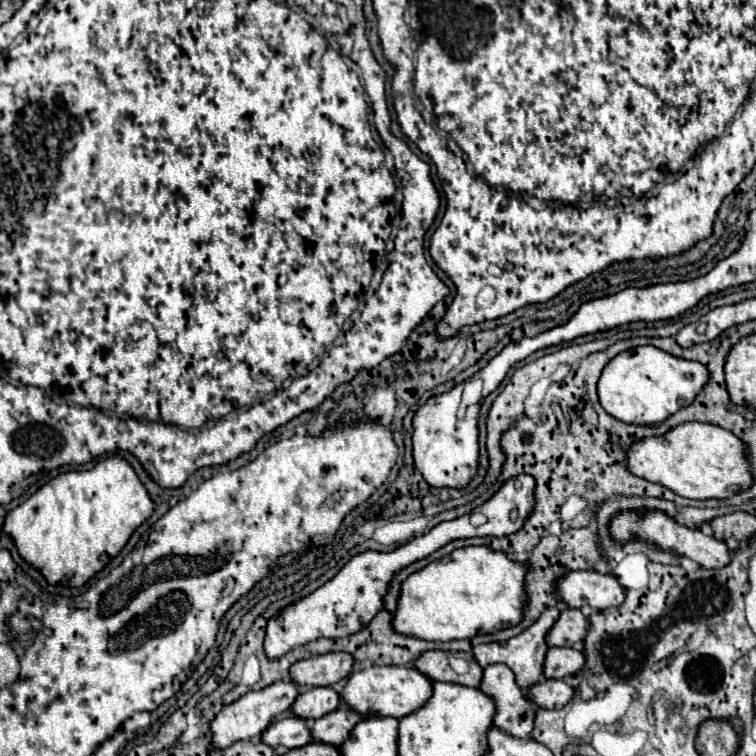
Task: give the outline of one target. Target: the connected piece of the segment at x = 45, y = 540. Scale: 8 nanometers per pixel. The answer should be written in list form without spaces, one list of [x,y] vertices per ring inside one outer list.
[[[110,456],[106,460],[100,460],[92,470],[70,470],[46,482],[24,504],[16,506],[6,516],[4,532],[14,538],[20,556],[28,564],[38,568],[50,584],[60,584],[68,576],[72,576],[72,586],[82,586],[126,546],[132,532],[146,518],[150,518],[152,512],[154,502],[150,500],[148,490],[140,482],[130,462],[126,462],[122,456]]]

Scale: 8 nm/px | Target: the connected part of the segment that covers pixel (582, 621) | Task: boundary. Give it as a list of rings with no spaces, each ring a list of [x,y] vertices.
[[[568,608],[560,614],[558,622],[546,636],[550,646],[572,646],[580,640],[584,640],[590,624],[588,618],[578,608]]]

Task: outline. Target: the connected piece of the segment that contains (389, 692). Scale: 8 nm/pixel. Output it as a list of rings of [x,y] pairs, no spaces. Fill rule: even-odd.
[[[370,666],[366,670],[352,672],[348,684],[342,690],[342,702],[354,708],[362,716],[392,716],[404,718],[420,710],[432,696],[432,680],[416,668],[404,666]]]

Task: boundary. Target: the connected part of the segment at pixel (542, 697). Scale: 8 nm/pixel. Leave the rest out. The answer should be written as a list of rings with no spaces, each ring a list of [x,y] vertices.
[[[542,680],[528,690],[528,696],[540,708],[560,710],[574,698],[574,688],[568,686],[564,680]]]

